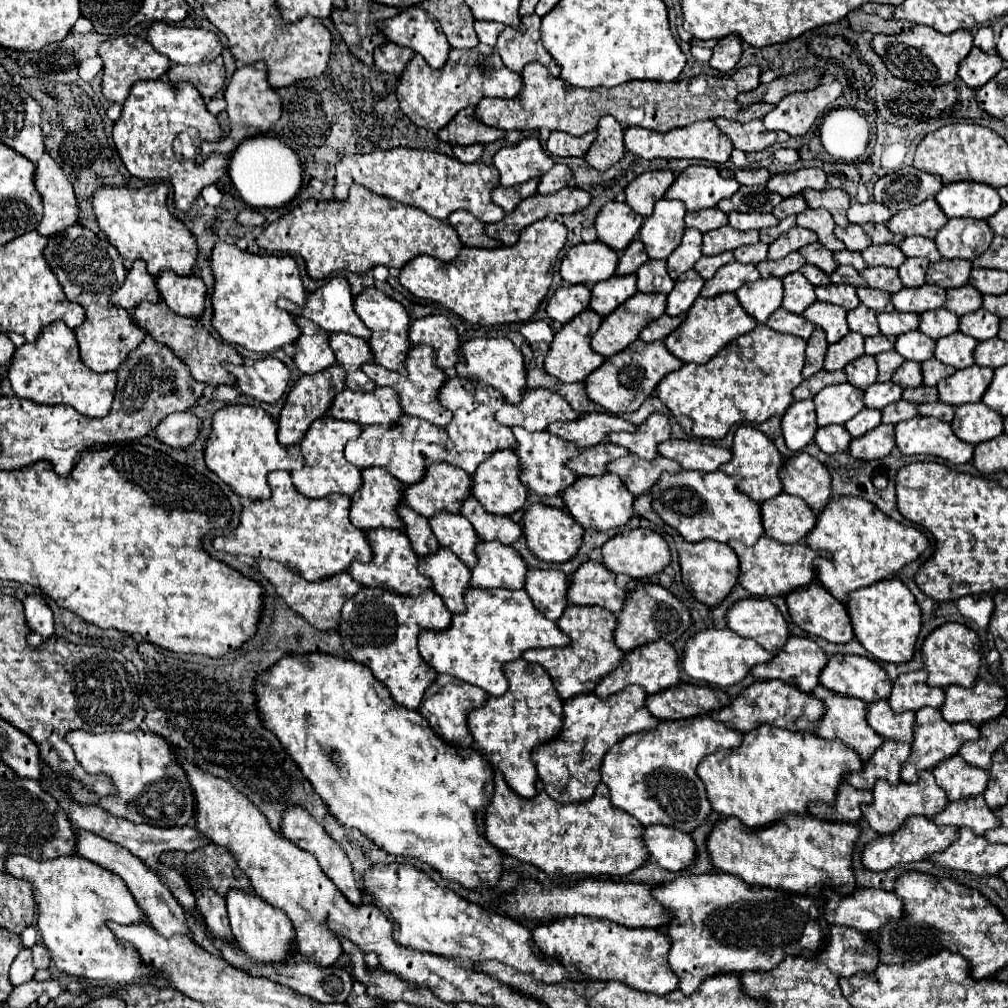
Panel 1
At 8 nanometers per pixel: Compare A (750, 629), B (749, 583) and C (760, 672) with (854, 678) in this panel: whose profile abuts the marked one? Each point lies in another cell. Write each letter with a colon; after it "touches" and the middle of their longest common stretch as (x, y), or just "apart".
A: apart
B: apart
C: touches (821, 670)

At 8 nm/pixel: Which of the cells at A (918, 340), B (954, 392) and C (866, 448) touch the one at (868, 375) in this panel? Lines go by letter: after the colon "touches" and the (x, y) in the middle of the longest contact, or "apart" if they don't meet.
A: apart
B: apart
C: apart

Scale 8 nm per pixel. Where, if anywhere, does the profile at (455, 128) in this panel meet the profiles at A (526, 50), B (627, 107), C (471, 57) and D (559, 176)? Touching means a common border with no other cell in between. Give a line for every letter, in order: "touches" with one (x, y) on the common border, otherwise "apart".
A: apart
B: touches (485, 123)
C: touches (454, 116)
D: apart

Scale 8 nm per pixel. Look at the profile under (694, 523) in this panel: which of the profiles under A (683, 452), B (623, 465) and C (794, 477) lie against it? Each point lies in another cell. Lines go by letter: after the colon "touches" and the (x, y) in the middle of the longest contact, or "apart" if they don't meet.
A: touches (701, 471)
B: touches (660, 476)
C: apart

